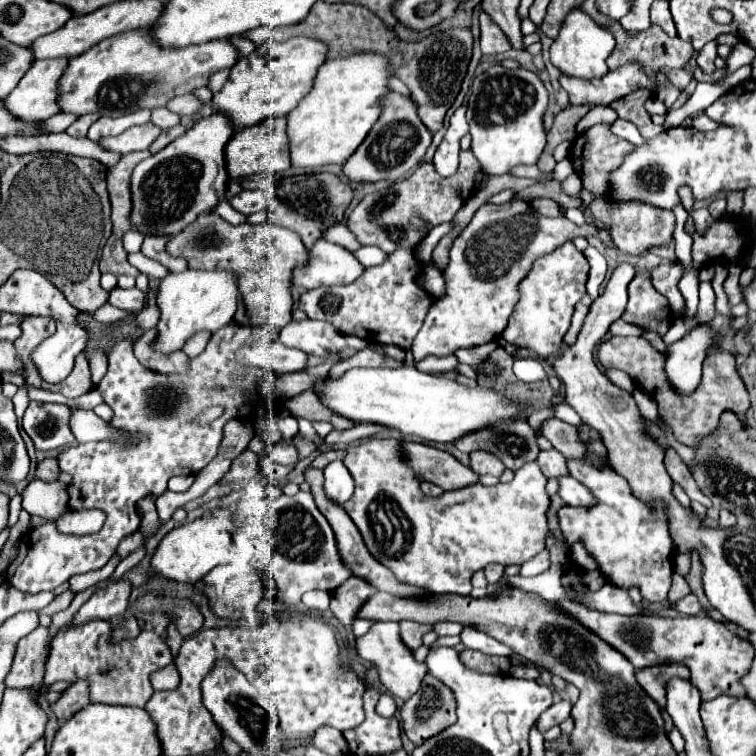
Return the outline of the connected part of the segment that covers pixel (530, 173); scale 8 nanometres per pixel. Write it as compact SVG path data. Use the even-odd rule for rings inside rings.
M515 166L513 170L509 170L511 176L517 176L517 178L545 178L545 182L551 182L551 174L549 176L543 176L537 166Z

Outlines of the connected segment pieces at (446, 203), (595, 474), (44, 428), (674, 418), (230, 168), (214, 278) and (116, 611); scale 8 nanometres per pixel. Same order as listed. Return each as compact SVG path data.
M471 150L459 154L459 168L453 176L439 176L433 162L421 164L409 178L399 180L391 184L385 190L379 190L375 194L367 194L351 212L347 226L355 236L359 238L361 244L377 246L385 252L395 252L401 248L415 248L423 238L427 236L425 230L415 228L411 224L413 216L419 216L425 222L425 228L431 230L443 222L449 222L461 204L465 204L473 192L475 192L475 180L477 174L481 172L479 160L473 156Z
M569 460L567 466L569 474L585 484L599 500L595 508L563 506L559 510L559 524L567 542L573 544L583 540L587 552L597 560L603 576L611 584L621 588L639 586L641 596L649 602L667 600L673 572L673 548L669 548L665 520L653 516L649 508L641 508L641 504L633 500L629 484L625 484L609 464L605 468L593 468L593 464L585 464L585 460Z
M29 402L23 428L37 450L61 450L75 444L69 432L69 406Z
M613 336L597 346L597 362L605 368L619 368L627 372L635 386L647 392L657 402L659 414L673 428L675 438L685 446L697 448L701 438L713 432L713 428L719 422L719 416L727 410L745 418L745 412L749 408L749 394L737 372L735 358L731 354L727 354L725 350L713 350L703 364L701 384L697 386L695 392L687 396L675 392L668 382L664 370L665 359L665 354L656 350L642 336Z
M267 118L255 126L239 128L225 148L227 172L229 178L243 178L259 172L281 172L291 166L289 160L289 138L287 138L287 120L283 118Z
M191 270L179 274L169 274L161 280L157 306L161 310L161 320L157 324L159 336L155 340L155 348L163 354L171 354L181 350L183 344L199 330L215 332L217 328L229 324L233 320L237 308L237 274L231 270Z
M117 580L109 582L105 588L99 588L91 594L91 598L79 609L73 618L73 626L81 624L89 618L101 618L109 620L111 616L121 616L129 604L131 596L131 582L129 580Z

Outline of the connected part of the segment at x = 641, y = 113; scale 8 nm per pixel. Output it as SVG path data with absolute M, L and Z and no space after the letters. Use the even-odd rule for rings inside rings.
M633 92L633 94L629 94L629 96L625 96L625 98L617 100L617 102L613 102L611 108L621 118L633 122L639 128L639 132L641 132L643 138L655 138L655 136L659 136L663 132L663 126L655 126L651 122L651 116L643 108L643 104L645 104L647 98L649 98L647 92Z

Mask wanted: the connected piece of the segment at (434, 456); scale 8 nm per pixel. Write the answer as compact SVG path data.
M401 442L401 450L405 452L405 460L409 460L407 464L421 482L427 480L441 486L443 490L457 490L479 480L469 466L463 466L445 450L437 450L419 442Z

